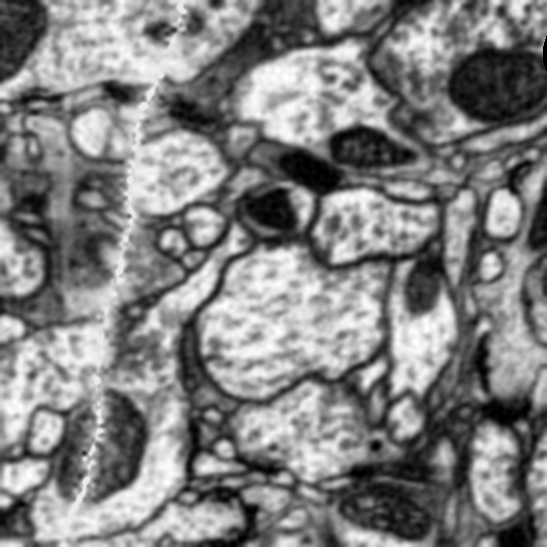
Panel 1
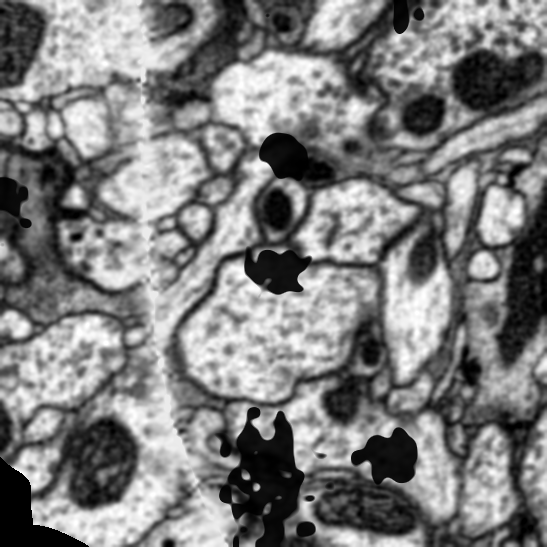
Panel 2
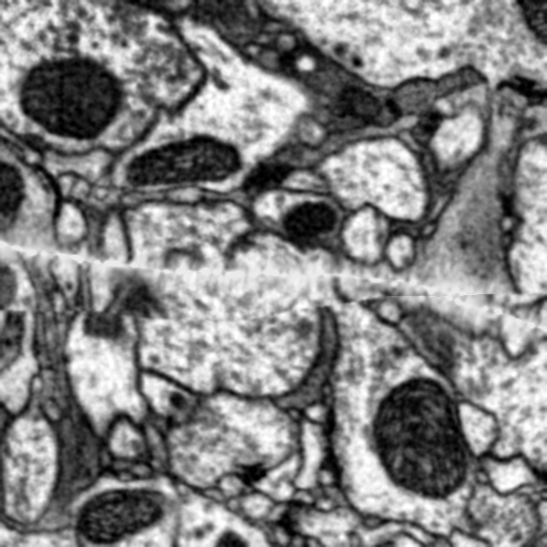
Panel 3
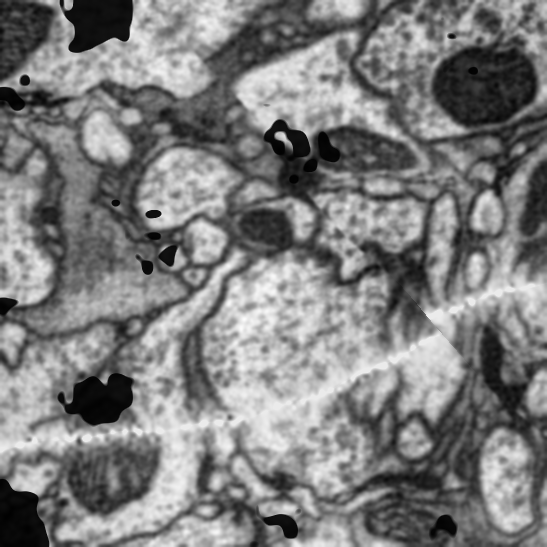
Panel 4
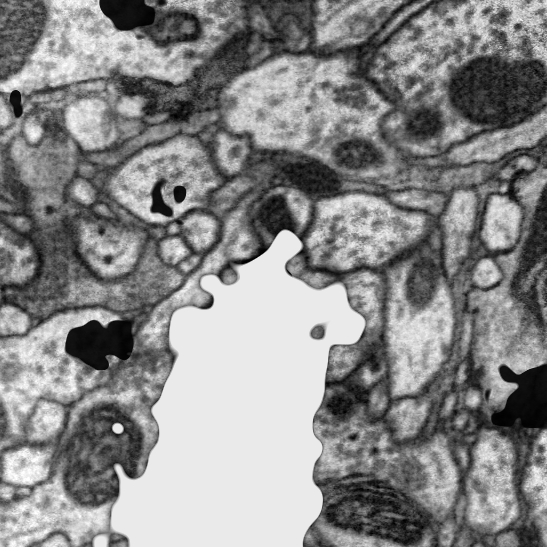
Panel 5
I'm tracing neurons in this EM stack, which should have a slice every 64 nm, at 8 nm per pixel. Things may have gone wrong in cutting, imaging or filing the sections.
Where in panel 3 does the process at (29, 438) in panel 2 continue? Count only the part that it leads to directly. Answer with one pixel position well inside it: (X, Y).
(478, 429)

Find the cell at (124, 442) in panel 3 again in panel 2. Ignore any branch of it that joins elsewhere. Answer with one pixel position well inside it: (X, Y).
(412, 400)

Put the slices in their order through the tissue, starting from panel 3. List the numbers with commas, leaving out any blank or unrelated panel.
3, 4, 1, 5, 2

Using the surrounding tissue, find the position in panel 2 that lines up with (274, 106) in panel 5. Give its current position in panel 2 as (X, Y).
(272, 98)

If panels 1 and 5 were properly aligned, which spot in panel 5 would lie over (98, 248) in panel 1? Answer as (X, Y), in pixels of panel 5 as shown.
(98, 242)

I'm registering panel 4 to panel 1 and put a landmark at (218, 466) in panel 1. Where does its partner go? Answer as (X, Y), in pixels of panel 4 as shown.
(230, 479)

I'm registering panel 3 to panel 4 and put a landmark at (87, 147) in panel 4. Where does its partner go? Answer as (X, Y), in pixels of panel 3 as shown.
(484, 139)

